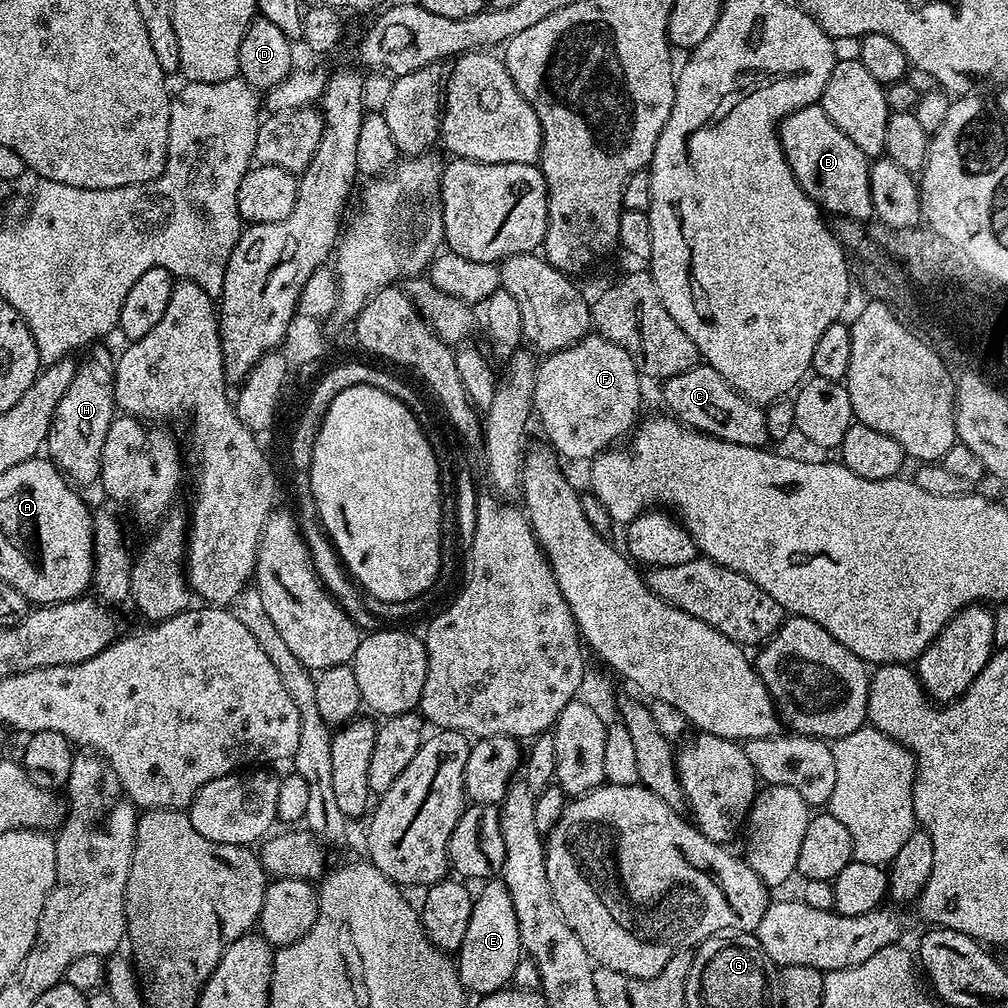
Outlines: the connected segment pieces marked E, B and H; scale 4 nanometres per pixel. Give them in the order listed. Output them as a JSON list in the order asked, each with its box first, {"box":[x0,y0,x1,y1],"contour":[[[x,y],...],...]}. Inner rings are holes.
[{"box":[458,882,522,997],"contour":[[[488,882],[475,897],[470,914],[470,926],[466,926],[466,938],[458,953],[460,983],[477,997],[489,996],[500,988],[512,984],[514,966],[518,966],[522,949],[518,934],[518,918],[514,914],[514,902],[502,882]],[[496,883],[496,884],[492,884]],[[460,959],[460,960],[459,960]]]},{"box":[778,106,873,221],"contour":[[[819,106],[803,107],[792,112],[778,129],[784,157],[797,182],[821,209],[839,217],[867,221],[873,217],[869,188],[870,158],[839,130]]]},{"box":[46,348,118,486],"contour":[[[95,348],[87,353],[89,356],[84,361],[81,359],[77,363],[74,378],[70,386],[66,386],[66,394],[62,394],[56,413],[52,415],[46,441],[47,455],[76,486],[95,485],[99,481],[106,430],[110,430],[110,422],[118,415],[112,385],[116,381],[116,360],[106,349]]]}]

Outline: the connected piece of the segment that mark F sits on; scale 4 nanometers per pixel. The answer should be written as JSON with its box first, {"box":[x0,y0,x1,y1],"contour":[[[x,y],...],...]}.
{"box":[532,334,642,462],"contour":[[[599,334],[583,336],[578,343],[568,348],[547,353],[536,365],[532,399],[535,419],[540,419],[540,428],[544,431],[543,439],[565,461],[588,462],[598,453],[607,452],[617,442],[623,441],[620,439],[624,435],[625,439],[633,431],[641,415],[640,380],[642,381],[642,373],[628,351]]]}

